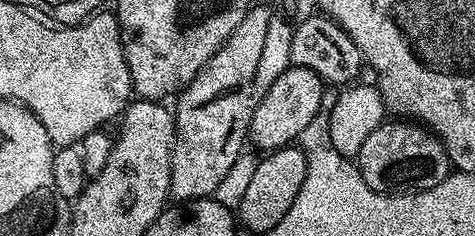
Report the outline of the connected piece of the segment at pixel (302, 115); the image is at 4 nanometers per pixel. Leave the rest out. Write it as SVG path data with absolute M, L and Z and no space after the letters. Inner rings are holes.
M289 65L282 76L278 76L278 80L270 84L258 108L254 108L247 141L251 145L253 142L261 152L291 147L297 141L295 138L315 120L316 113L324 102L324 90L326 91L326 83L317 74L310 72L310 68Z

